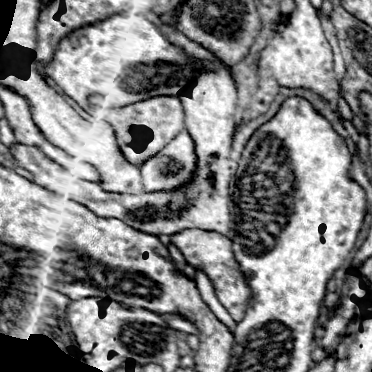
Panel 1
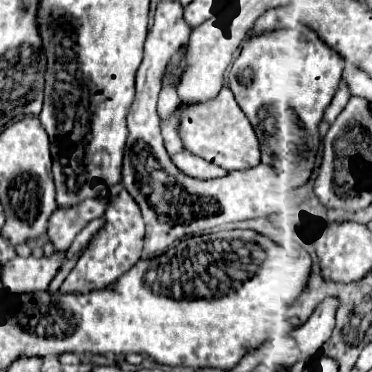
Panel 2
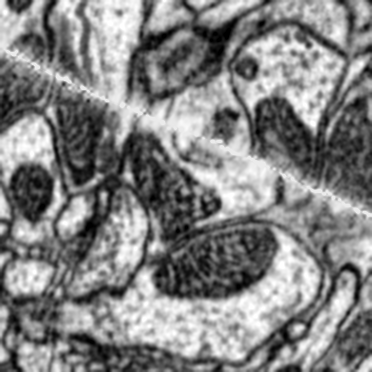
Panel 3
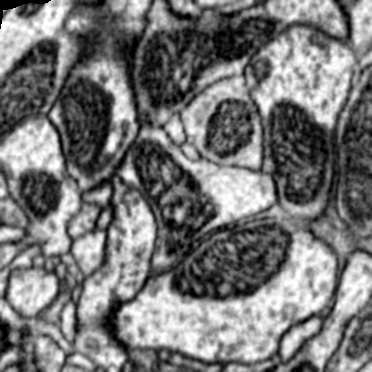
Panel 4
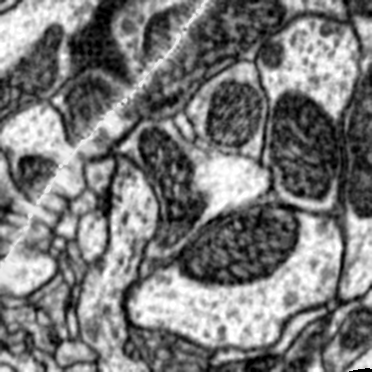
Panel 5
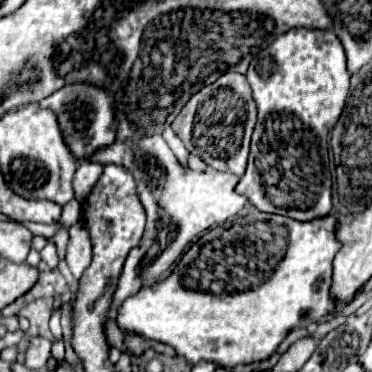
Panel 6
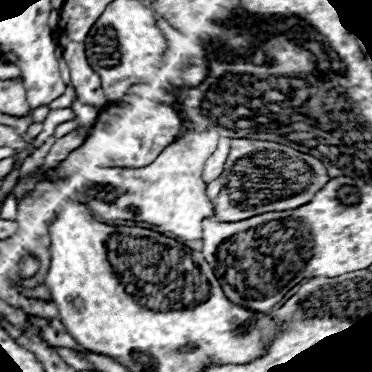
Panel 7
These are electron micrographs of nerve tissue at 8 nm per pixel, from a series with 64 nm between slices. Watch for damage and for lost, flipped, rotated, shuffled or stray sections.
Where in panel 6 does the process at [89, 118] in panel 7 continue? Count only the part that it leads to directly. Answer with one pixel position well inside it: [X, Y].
[49, 231]

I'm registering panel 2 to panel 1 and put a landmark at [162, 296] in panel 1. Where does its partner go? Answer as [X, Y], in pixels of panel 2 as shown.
[69, 202]

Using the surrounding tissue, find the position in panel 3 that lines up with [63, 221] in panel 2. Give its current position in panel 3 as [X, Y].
[68, 217]

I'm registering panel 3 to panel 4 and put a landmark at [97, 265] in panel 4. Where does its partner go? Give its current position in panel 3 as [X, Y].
[88, 259]

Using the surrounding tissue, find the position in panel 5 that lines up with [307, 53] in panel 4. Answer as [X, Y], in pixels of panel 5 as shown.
[315, 41]

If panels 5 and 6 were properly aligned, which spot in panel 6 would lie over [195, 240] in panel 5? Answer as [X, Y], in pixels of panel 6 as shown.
[181, 252]

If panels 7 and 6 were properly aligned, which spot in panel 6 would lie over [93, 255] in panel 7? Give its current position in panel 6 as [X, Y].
[196, 306]

